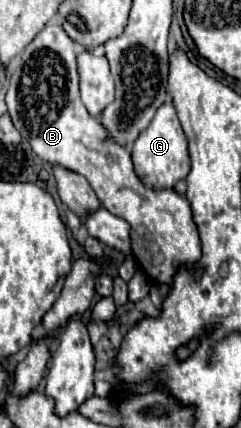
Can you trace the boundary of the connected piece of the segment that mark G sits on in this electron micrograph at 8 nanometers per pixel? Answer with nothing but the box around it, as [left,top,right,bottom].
[131,99,189,189]

